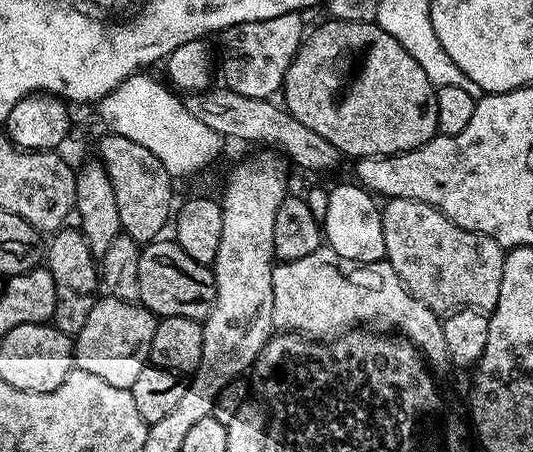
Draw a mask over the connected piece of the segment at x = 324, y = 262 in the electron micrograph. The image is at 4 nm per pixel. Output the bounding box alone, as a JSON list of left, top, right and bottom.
[273,246,449,369]

